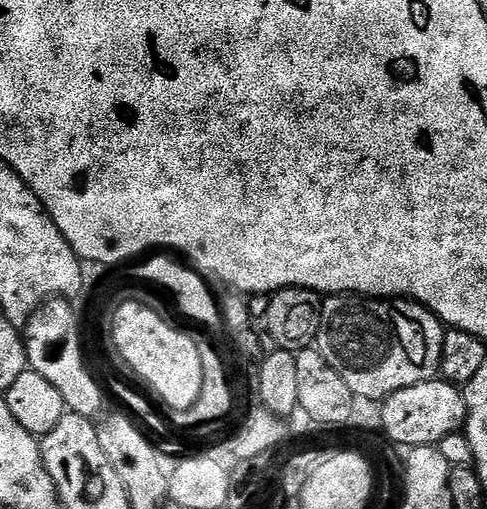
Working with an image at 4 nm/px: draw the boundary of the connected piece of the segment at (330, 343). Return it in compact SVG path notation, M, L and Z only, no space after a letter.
M329 295L323 299L317 349L355 394L356 400L382 401L401 389L421 385L439 375L444 324L427 307L410 299L369 299L366 295Z

